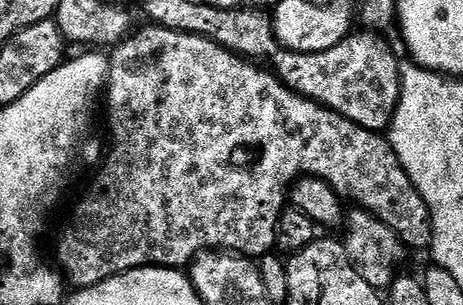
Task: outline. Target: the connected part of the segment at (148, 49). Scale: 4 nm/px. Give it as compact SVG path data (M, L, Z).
M147 27L141 32L140 29L133 31L128 39L115 45L110 52L106 100L108 96L108 132L112 135L112 149L109 150L104 165L97 170L96 177L89 182L84 197L77 202L76 209L73 210L72 217L69 218L68 225L65 226L64 233L56 244L57 261L55 260L55 263L69 285L76 284L72 286L77 289L89 288L106 278L128 272L131 268L159 266L179 269L181 266L191 265L200 253L209 250L223 250L245 258L264 256L268 251L276 248L276 227L280 221L280 213L286 207L292 185L306 176L316 176L324 180L337 196L345 201L353 200L356 203L353 205L359 206L372 216L377 216L386 226L390 226L390 230L394 230L401 244L409 249L427 249L431 245L432 215L428 212L422 194L418 194L418 190L410 182L391 144L381 133L366 130L350 122L342 114L332 112L318 102L298 95L292 88L284 85L284 81L267 67L237 56L236 53L226 50L221 44L215 44L205 36L195 36L189 32L179 32L169 28Z

